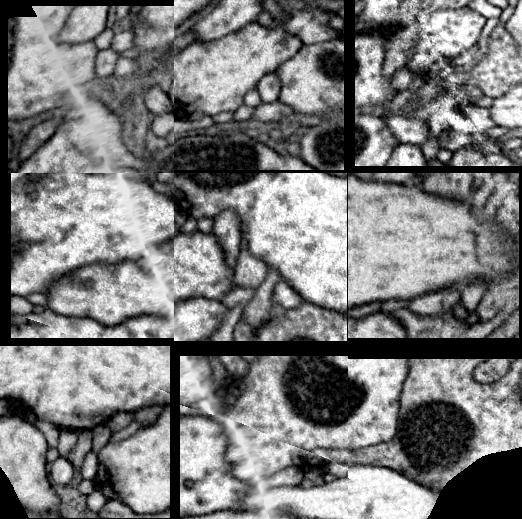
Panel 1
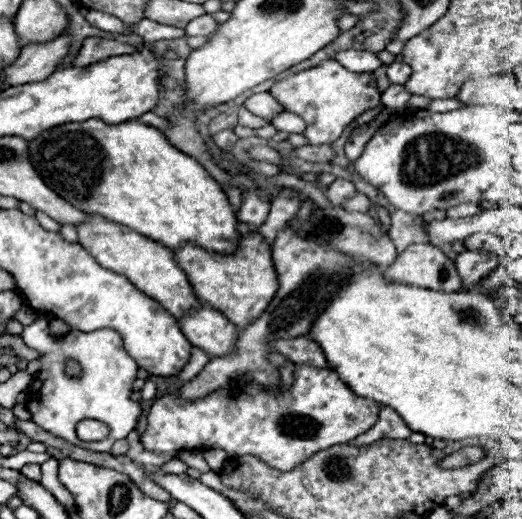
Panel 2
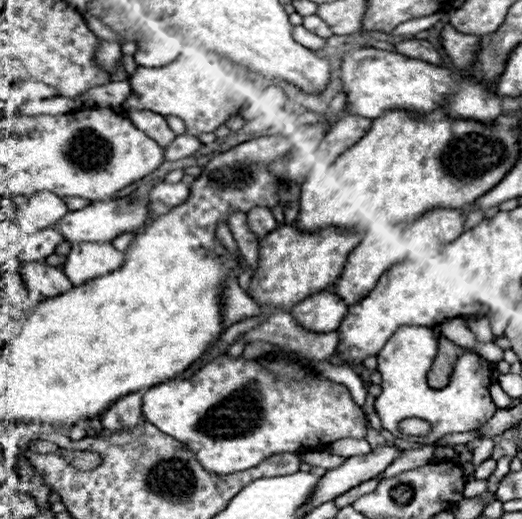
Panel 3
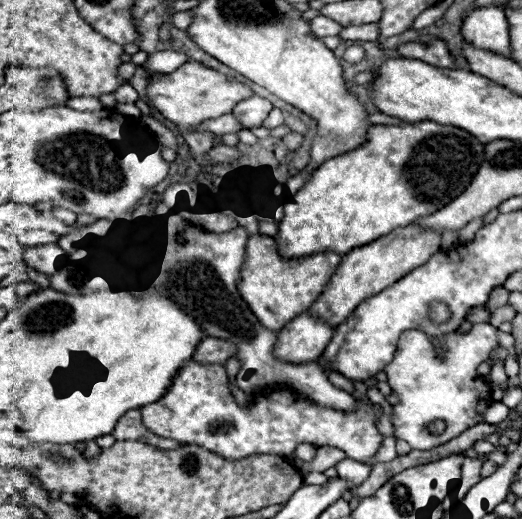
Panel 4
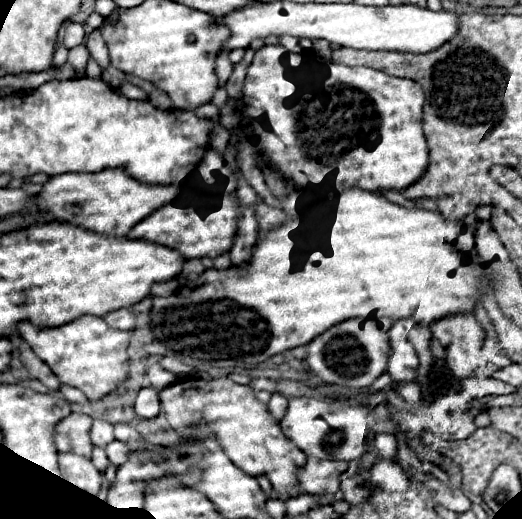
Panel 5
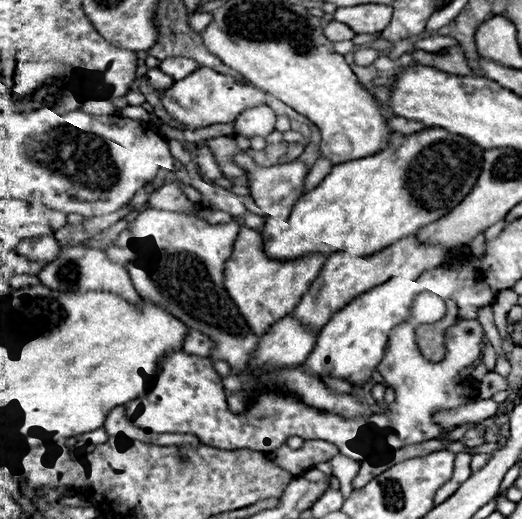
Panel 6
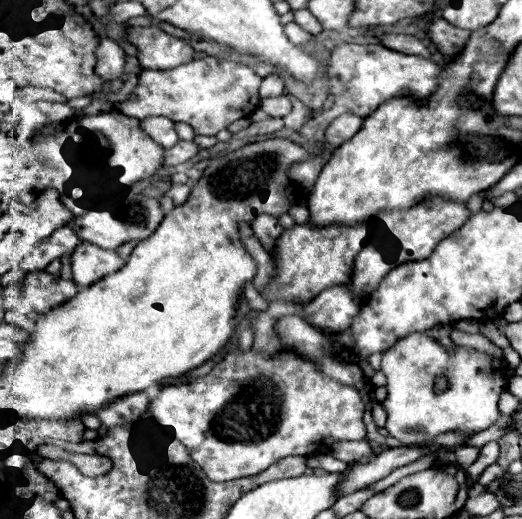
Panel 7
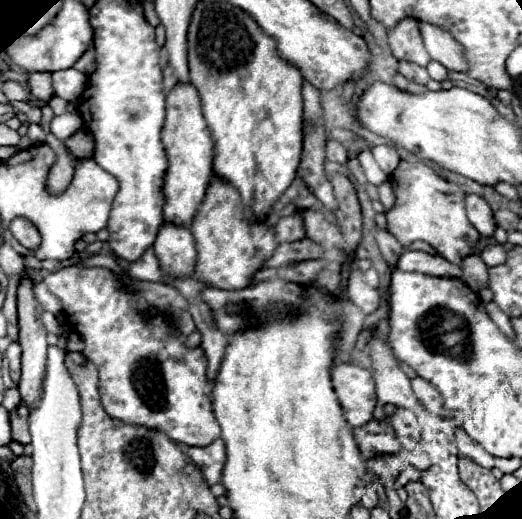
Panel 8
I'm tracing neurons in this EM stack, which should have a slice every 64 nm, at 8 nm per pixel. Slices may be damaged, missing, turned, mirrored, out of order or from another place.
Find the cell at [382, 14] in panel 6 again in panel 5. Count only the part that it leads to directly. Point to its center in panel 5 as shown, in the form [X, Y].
[73, 434]

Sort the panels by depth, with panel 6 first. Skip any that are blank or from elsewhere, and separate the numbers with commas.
6, 4, 2, 8, 3, 7, 1, 5

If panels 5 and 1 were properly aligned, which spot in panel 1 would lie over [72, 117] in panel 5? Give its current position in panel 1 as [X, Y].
[67, 387]

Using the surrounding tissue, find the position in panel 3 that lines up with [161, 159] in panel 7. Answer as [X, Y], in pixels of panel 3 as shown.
[156, 156]

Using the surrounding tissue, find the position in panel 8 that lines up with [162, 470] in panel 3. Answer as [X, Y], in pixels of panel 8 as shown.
[148, 463]

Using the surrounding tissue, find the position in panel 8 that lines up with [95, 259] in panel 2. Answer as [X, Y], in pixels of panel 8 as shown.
[161, 127]

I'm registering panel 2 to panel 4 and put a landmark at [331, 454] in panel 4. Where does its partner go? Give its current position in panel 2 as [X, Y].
[190, 454]

